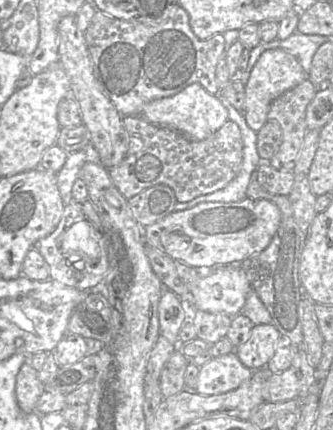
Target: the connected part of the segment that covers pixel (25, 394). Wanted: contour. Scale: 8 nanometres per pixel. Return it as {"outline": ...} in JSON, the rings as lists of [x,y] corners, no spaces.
{"outline":[[[26,361],[20,368],[16,377],[16,400],[23,413],[36,412],[36,404],[44,392],[44,385],[38,379],[38,371]]]}

